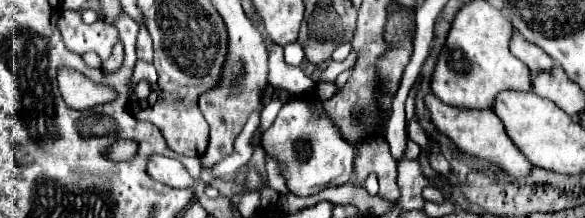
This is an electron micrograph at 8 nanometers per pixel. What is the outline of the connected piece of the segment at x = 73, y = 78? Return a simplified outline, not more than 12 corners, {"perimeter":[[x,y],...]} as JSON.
{"perimeter":[[60,69],[57,82],[74,109],[112,101],[110,89]]}

